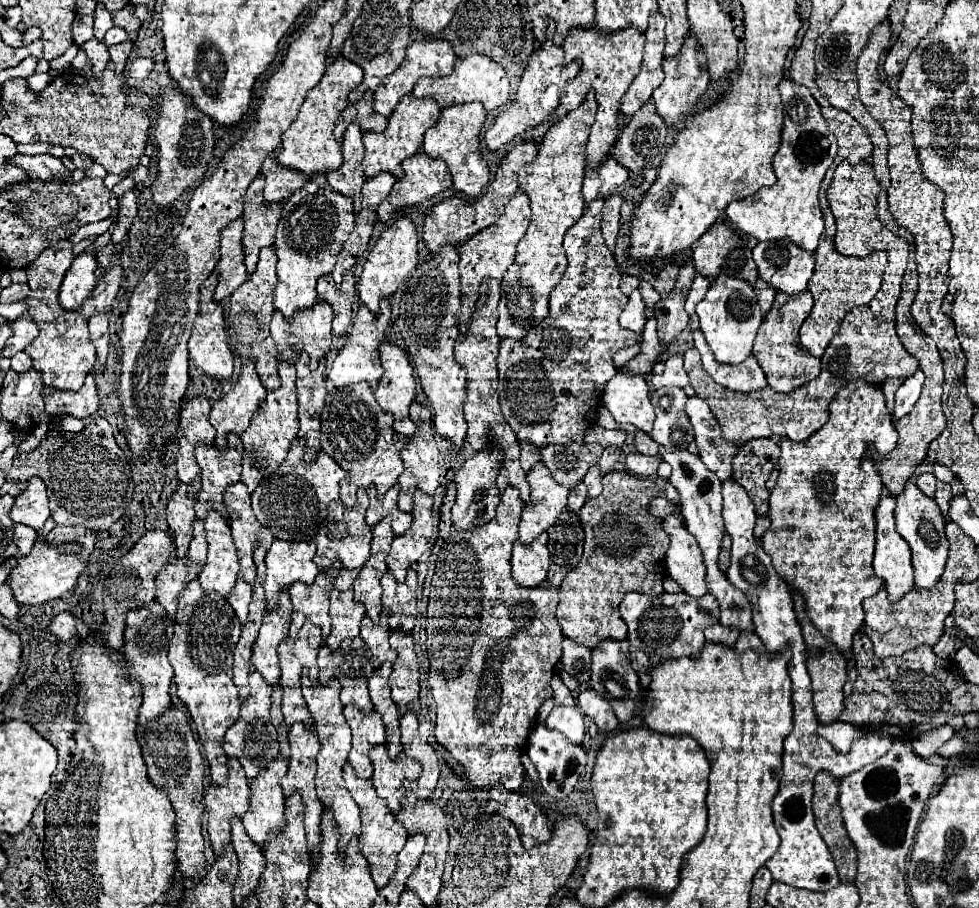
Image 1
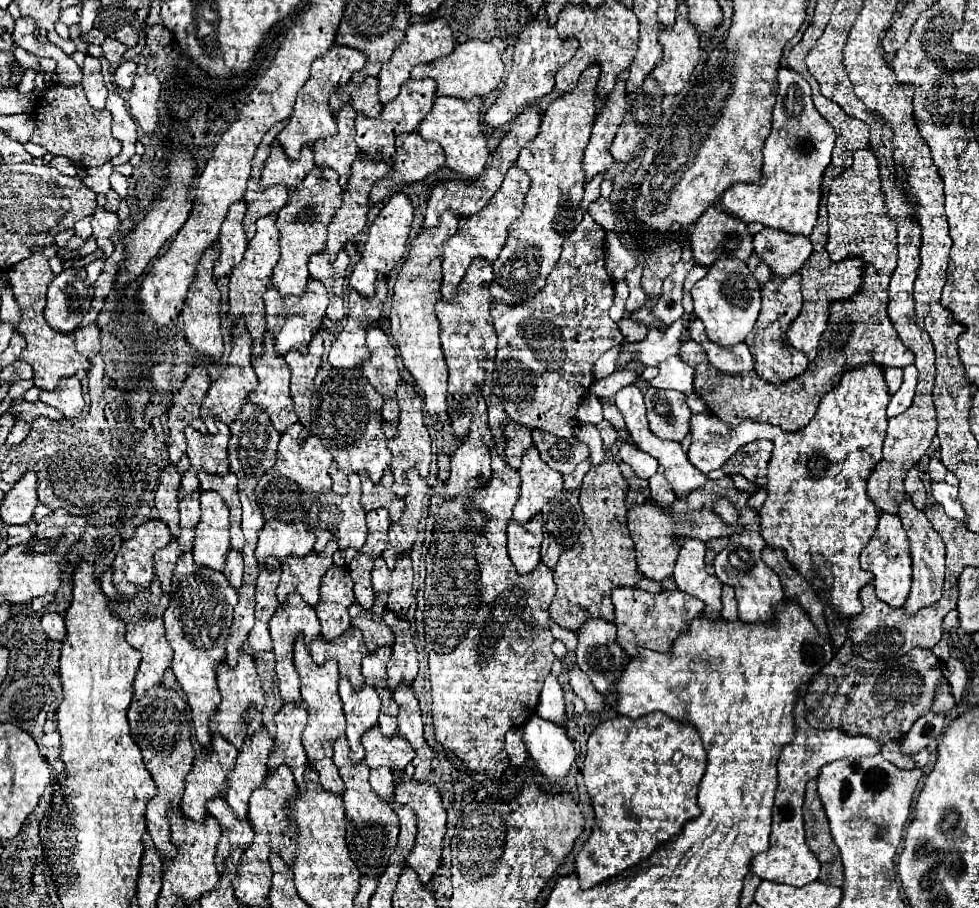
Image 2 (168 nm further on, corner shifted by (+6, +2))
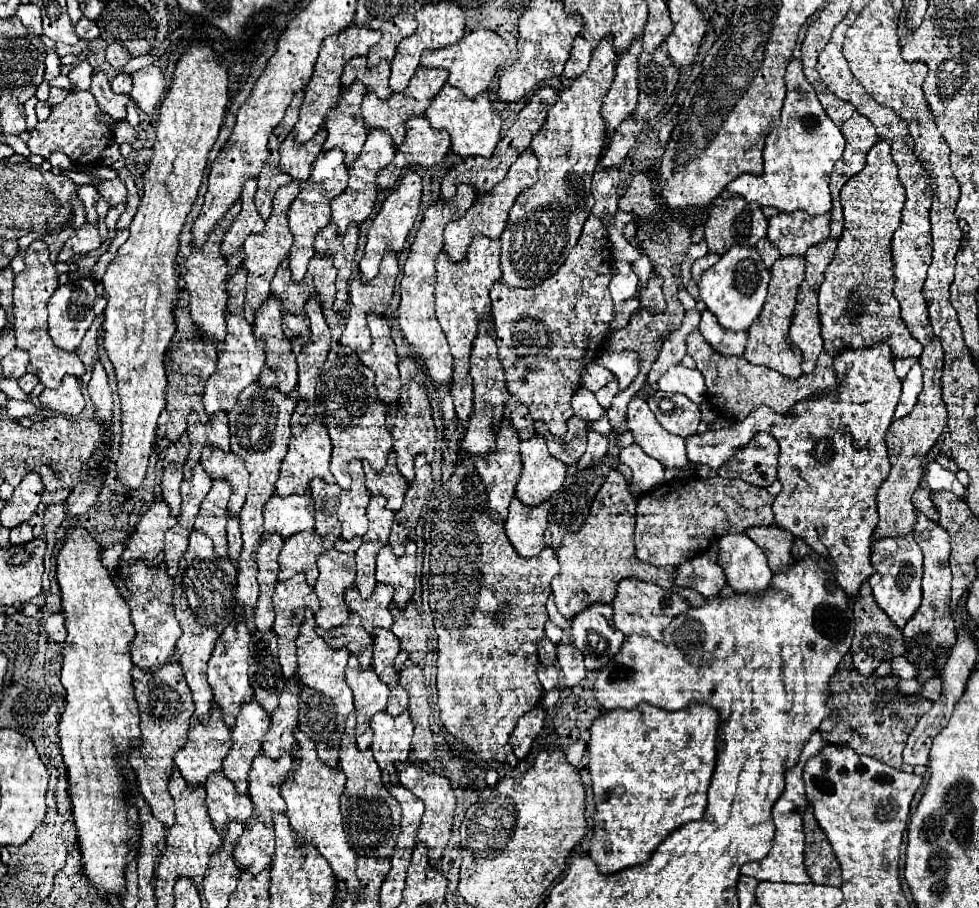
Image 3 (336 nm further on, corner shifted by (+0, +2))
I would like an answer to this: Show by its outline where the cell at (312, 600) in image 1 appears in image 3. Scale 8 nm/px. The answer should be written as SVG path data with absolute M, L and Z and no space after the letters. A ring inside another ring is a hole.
M310 529L310 531L302 531L288 537L278 553L278 565L280 565L278 579L286 579L302 571L308 583L314 585L318 577L316 559L322 551L330 549L336 539L338 539L338 529L328 531L326 535L318 535L314 529Z

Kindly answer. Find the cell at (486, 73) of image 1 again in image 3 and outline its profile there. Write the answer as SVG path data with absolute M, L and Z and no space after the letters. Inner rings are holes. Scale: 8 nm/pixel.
M476 29L476 31L468 31L464 35L464 39L460 39L454 45L434 49L434 51L424 51L420 65L448 69L448 73L450 73L448 83L452 87L458 87L466 97L476 97L478 93L482 93L490 87L490 81L498 75L498 67L506 65L508 55L510 55L508 45L500 35L496 35L490 29Z

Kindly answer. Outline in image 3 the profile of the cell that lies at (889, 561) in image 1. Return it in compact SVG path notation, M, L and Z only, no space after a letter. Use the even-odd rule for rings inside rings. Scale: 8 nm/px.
M904 535L898 539L880 539L872 543L872 565L876 569L876 575L868 579L874 599L878 607L890 617L890 621L904 629L908 619L918 611L920 599L922 599L922 551L912 535Z

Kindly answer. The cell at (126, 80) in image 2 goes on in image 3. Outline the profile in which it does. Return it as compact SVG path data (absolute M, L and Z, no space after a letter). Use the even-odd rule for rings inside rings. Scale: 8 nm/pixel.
M126 73L116 75L110 85L112 85L114 93L130 93L130 75L126 75Z

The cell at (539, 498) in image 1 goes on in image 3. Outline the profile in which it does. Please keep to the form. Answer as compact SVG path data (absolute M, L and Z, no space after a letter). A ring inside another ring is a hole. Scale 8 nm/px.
M536 435L520 443L522 475L516 485L516 495L522 503L544 503L562 485L566 465L548 453L546 441Z

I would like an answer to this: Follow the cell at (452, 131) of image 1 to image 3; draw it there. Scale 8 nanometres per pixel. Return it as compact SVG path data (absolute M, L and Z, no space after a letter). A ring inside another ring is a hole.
M446 83L432 99L426 117L434 129L446 129L450 133L452 149L460 157L492 157L492 151L500 141L502 117L492 109L488 91L476 95L474 99L468 99L460 89Z

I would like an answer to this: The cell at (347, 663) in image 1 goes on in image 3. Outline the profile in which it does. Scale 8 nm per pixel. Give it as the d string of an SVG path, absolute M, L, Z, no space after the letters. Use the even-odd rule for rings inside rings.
M350 613L348 623L332 629L320 629L316 631L328 645L340 649L346 647L350 653L354 653L360 661L360 667L372 665L372 635L360 625L360 617L356 613Z

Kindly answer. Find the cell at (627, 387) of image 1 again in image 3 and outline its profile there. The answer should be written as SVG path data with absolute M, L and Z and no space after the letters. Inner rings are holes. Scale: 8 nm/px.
M632 399L628 405L628 429L634 435L634 441L644 449L646 455L658 459L664 467L684 467L686 459L686 443L682 437L668 433L650 411L644 399Z

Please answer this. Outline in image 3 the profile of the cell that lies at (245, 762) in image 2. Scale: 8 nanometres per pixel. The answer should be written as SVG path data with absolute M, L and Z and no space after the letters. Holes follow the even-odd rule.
M250 699L240 707L236 725L232 727L230 735L232 749L222 765L222 771L240 793L248 791L246 777L250 771L250 763L254 761L254 755L262 751L260 741L262 735L266 735L266 727L270 727L270 717L256 699Z

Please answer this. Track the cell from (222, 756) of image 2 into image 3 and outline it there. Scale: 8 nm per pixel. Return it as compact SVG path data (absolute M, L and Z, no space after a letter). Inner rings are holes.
M212 703L212 709L208 713L208 723L200 723L200 721L192 721L190 729L188 729L188 743L174 755L174 763L178 765L182 777L186 779L186 783L190 783L190 787L202 787L206 777L212 771L220 771L224 757L230 751L230 729L226 727L224 719L222 719L222 709L218 703Z

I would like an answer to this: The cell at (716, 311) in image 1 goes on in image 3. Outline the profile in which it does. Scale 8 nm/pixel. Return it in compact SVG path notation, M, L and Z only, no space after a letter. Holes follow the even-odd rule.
M732 247L728 249L718 263L714 263L698 281L700 299L716 315L718 323L732 331L748 331L754 319L760 315L766 291L770 281L770 269L760 259L754 247Z

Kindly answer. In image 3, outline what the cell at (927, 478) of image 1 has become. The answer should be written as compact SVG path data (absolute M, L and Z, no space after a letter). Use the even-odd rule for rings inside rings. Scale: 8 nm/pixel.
M916 489L914 495L912 495L912 505L916 511L924 513L928 519L936 521L938 523L938 511L936 507L932 505L932 499L930 499L930 493L926 489Z

